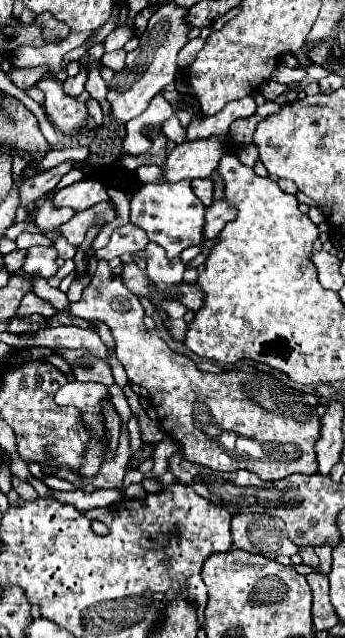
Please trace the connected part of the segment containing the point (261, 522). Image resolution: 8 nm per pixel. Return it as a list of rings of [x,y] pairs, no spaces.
[[[260,513],[232,517],[234,547],[256,555],[266,555],[268,559],[274,559],[276,555],[298,553],[298,547],[290,543],[288,535],[282,531],[284,523],[278,517]]]

